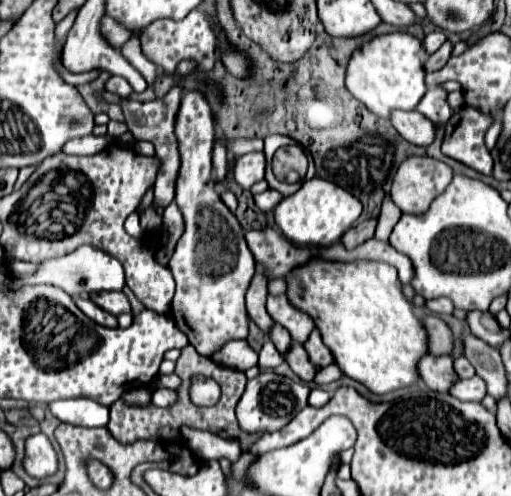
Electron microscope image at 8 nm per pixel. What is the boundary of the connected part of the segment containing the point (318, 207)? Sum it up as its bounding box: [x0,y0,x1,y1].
[274,178,362,246]

